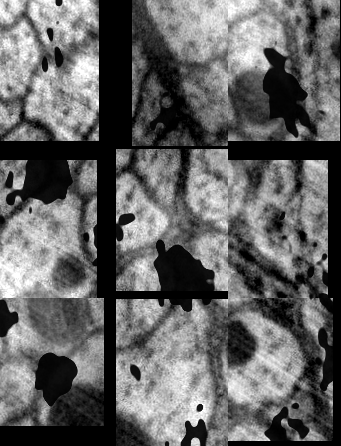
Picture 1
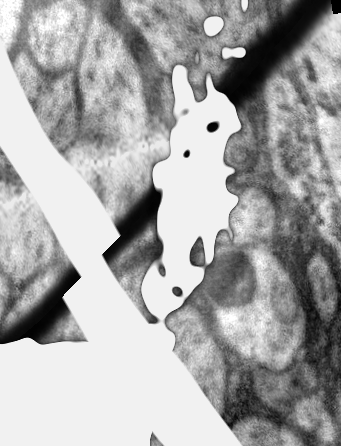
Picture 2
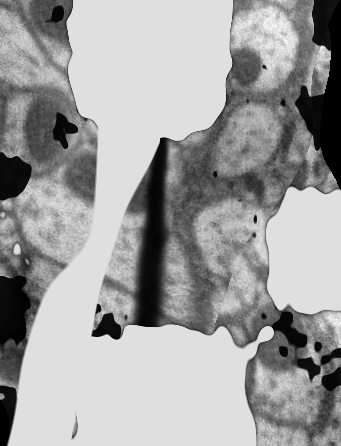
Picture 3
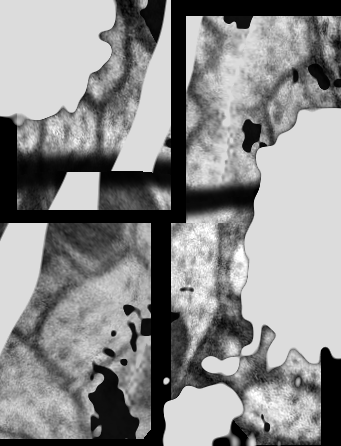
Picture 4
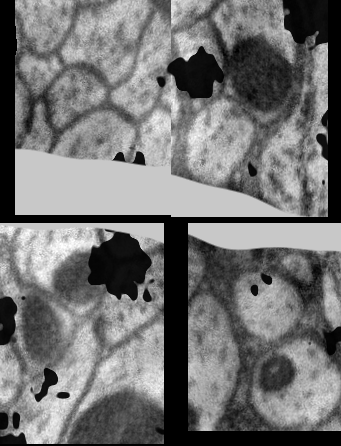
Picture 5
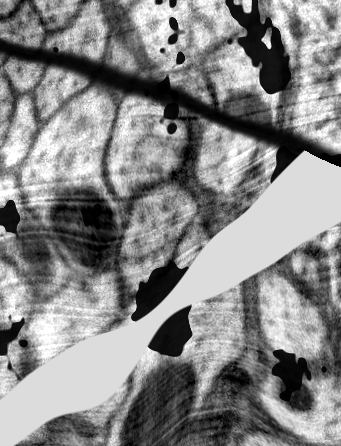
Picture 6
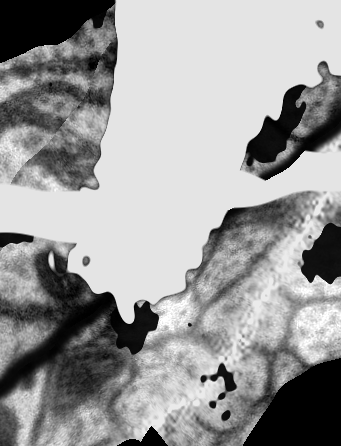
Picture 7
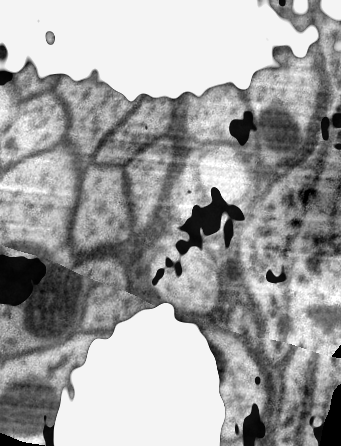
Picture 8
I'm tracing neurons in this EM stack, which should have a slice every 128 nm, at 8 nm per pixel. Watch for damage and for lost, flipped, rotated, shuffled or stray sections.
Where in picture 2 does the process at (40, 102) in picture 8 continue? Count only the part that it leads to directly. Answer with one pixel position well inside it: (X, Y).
(24, 232)

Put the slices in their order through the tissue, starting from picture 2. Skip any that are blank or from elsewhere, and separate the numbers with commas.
2, 7, 8, 1, 3, 5, 6, 4

